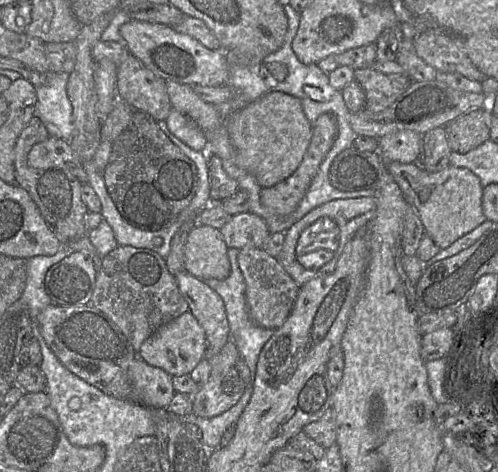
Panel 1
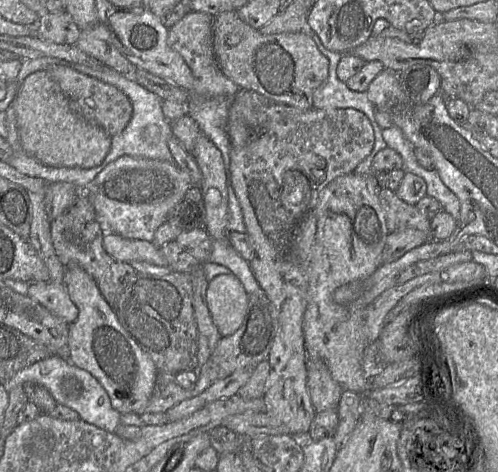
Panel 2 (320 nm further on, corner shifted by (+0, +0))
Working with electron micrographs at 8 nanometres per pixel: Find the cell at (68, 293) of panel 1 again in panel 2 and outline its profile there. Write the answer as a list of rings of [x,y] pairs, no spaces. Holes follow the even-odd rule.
[[[34,282],[29,285],[26,295],[69,325],[75,322],[79,315],[79,309],[71,300],[65,283]]]

